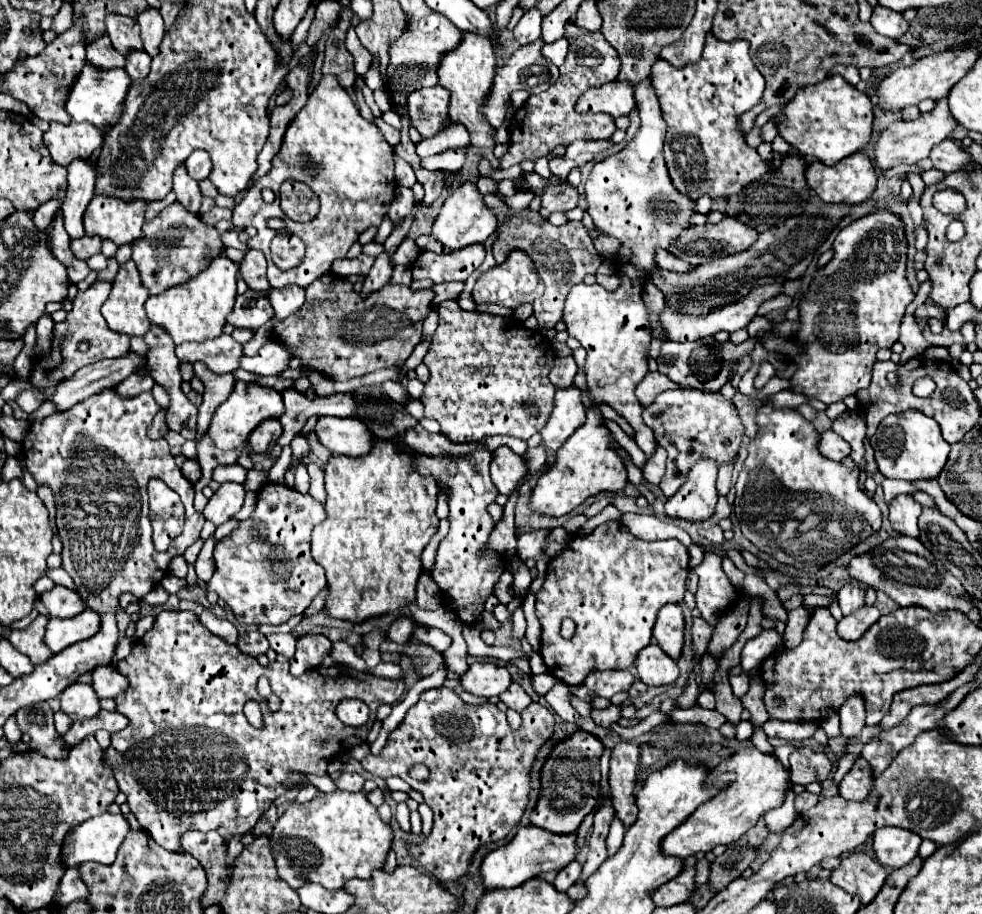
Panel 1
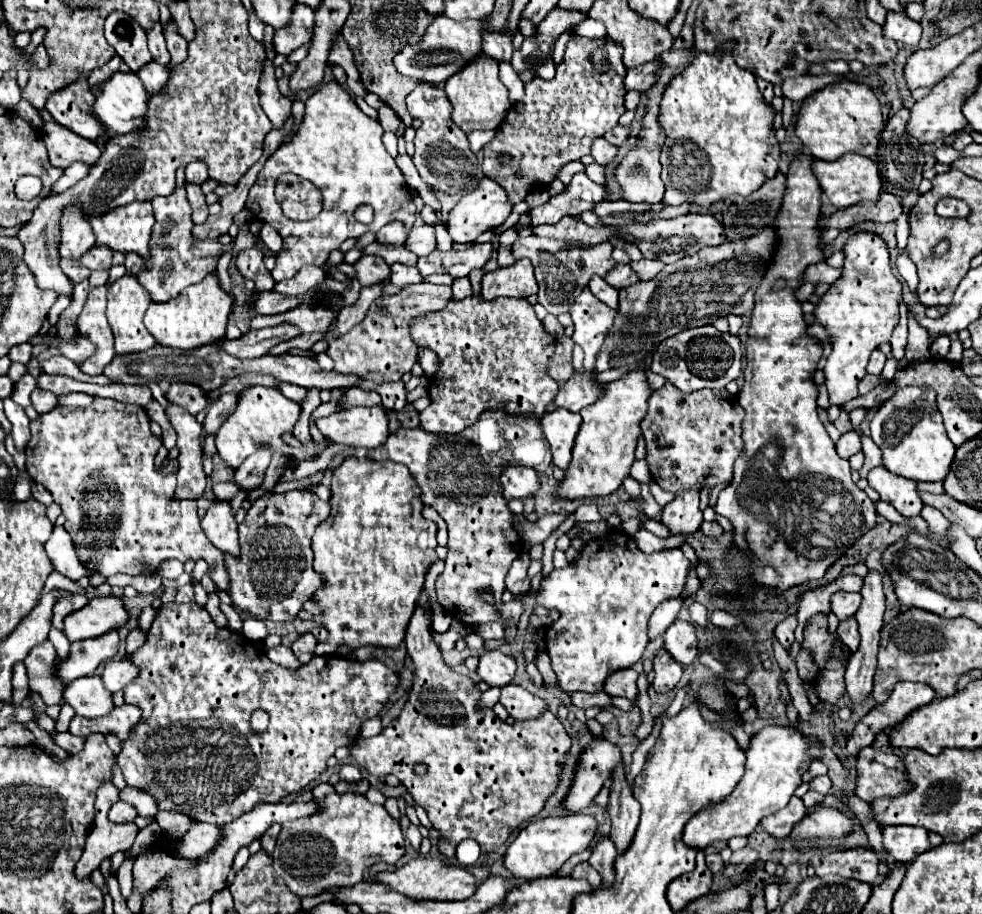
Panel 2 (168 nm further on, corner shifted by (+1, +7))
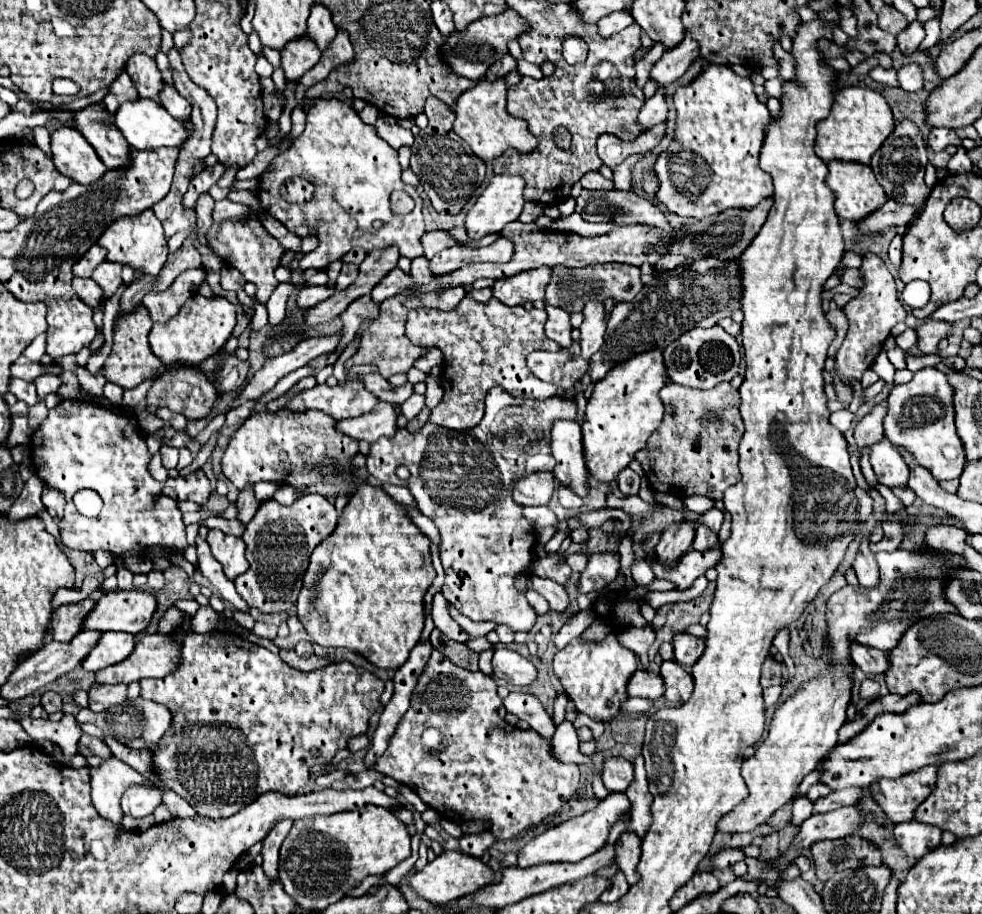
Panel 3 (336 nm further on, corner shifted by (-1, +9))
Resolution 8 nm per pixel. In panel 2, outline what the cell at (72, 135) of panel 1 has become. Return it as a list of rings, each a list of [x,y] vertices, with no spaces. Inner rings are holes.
[[[47,122],[43,126],[43,140],[49,152],[49,160],[57,168],[67,168],[73,162],[95,164],[101,156],[101,150],[93,140],[75,136],[75,132],[55,122]]]

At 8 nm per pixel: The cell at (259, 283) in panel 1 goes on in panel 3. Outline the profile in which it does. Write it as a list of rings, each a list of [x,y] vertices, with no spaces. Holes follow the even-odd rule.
[[[249,218],[249,220],[245,220],[245,222],[247,222],[247,224],[233,224],[231,220],[223,222],[223,224],[221,224],[221,230],[219,230],[219,234],[217,234],[217,238],[209,240],[207,246],[209,246],[215,254],[219,254],[229,266],[237,268],[237,270],[245,276],[247,282],[255,284],[255,286],[257,286],[255,296],[257,296],[259,302],[265,304],[265,302],[269,300],[271,292],[273,292],[273,290],[277,288],[277,284],[279,284],[277,278],[273,276],[273,272],[275,272],[275,268],[279,266],[279,260],[281,260],[281,256],[285,254],[285,248],[283,248],[273,236],[267,234],[267,230],[261,226],[261,222],[259,222],[257,218]]]

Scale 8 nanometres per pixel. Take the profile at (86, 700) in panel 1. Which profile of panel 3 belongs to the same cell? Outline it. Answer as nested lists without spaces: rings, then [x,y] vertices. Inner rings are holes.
[[[127,684],[115,686],[93,686],[89,690],[89,708],[93,712],[109,710],[111,706],[123,704],[127,700]]]

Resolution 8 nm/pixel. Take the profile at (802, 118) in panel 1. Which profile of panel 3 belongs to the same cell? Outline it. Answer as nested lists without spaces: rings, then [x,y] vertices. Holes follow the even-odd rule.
[[[849,86],[835,92],[835,102],[831,106],[829,118],[817,124],[817,140],[815,140],[815,154],[825,160],[843,160],[843,162],[859,162],[869,164],[873,154],[881,148],[885,138],[893,132],[895,120],[887,100],[863,86]]]

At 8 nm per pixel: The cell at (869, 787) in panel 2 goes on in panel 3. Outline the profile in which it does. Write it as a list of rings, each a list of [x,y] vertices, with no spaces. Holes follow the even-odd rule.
[[[925,766],[899,780],[879,780],[871,786],[871,796],[891,822],[907,822],[913,818],[917,806],[933,792],[937,770],[937,766]]]

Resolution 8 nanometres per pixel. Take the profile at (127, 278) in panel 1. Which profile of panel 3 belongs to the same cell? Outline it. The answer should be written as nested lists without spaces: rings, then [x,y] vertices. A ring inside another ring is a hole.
[[[139,306],[135,312],[131,314],[119,314],[115,318],[115,330],[113,330],[113,350],[107,356],[105,364],[103,364],[103,378],[107,382],[113,382],[117,386],[121,386],[123,390],[131,390],[135,386],[139,386],[145,380],[153,380],[157,374],[163,374],[165,366],[161,366],[161,360],[157,360],[157,356],[151,352],[149,342],[147,342],[147,334],[151,330],[153,322],[149,318],[149,312]]]

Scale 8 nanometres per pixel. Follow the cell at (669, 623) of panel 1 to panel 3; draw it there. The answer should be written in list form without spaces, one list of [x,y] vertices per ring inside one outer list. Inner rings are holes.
[[[679,632],[673,638],[673,648],[675,648],[675,662],[679,662],[683,668],[691,668],[703,654],[705,642],[697,636]]]

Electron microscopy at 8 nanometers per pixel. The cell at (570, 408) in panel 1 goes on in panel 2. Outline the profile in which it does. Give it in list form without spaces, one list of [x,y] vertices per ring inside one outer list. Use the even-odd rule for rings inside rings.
[[[563,408],[555,412],[545,412],[541,416],[541,430],[545,440],[551,446],[553,464],[559,468],[567,468],[571,462],[571,448],[581,424],[581,414],[567,412]]]

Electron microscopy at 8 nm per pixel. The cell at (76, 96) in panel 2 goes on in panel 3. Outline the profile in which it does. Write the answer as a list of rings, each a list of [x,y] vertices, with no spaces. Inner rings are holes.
[[[91,104],[85,110],[75,112],[75,128],[95,148],[107,170],[129,166],[131,146],[125,142],[123,134],[113,124],[109,124],[105,106]]]

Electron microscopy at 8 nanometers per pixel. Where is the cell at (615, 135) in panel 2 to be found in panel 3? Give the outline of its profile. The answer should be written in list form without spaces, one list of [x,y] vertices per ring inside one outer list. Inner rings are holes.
[[[657,88],[657,92],[645,102],[645,106],[639,112],[639,122],[647,128],[665,122],[667,118],[667,104],[665,104],[665,88]]]

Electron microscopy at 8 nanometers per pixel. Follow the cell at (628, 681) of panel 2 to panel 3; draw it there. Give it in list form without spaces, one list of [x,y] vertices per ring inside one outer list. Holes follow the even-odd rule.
[[[637,670],[633,674],[633,678],[627,684],[627,692],[629,696],[639,696],[639,698],[649,698],[649,700],[657,700],[663,696],[663,678],[659,672],[651,672],[651,670]]]

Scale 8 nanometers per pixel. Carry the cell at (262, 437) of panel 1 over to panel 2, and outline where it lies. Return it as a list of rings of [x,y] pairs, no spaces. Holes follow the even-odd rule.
[[[259,448],[255,456],[249,456],[237,470],[235,470],[235,482],[245,490],[255,490],[265,476],[265,470],[271,462],[271,450]]]

